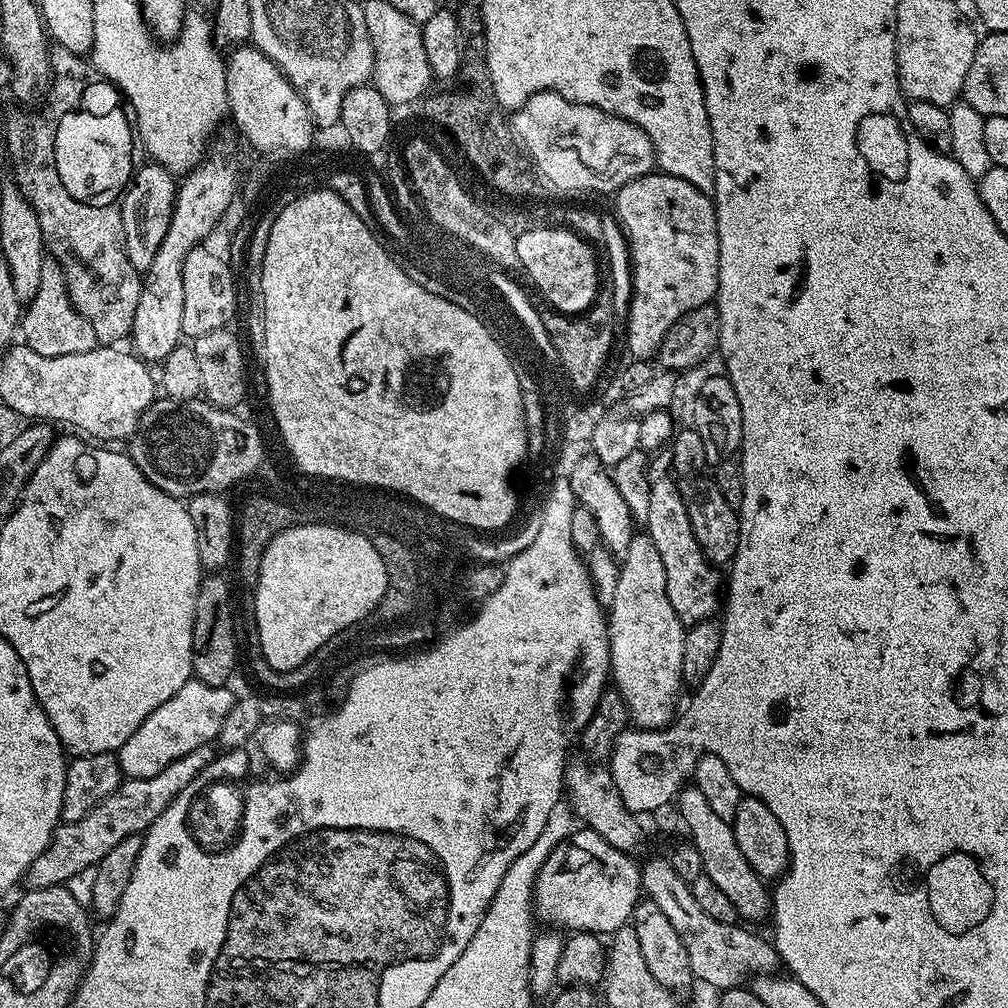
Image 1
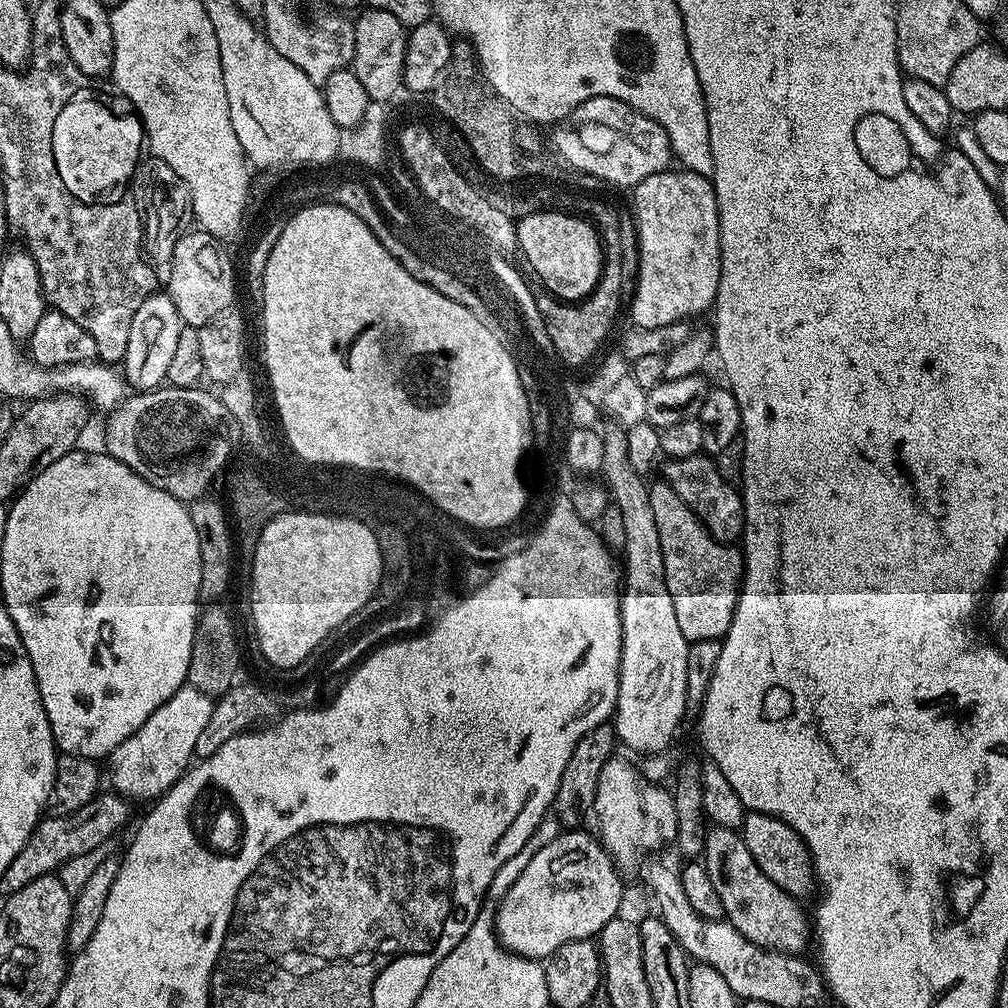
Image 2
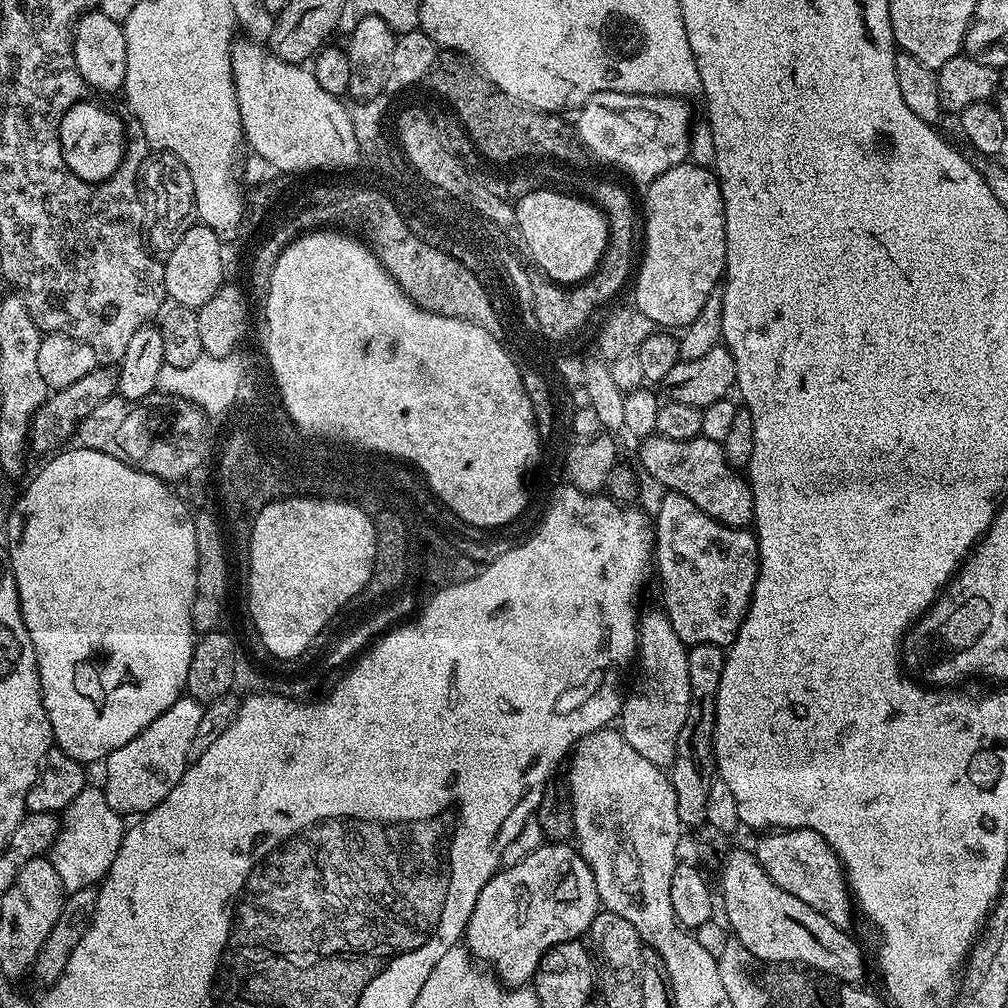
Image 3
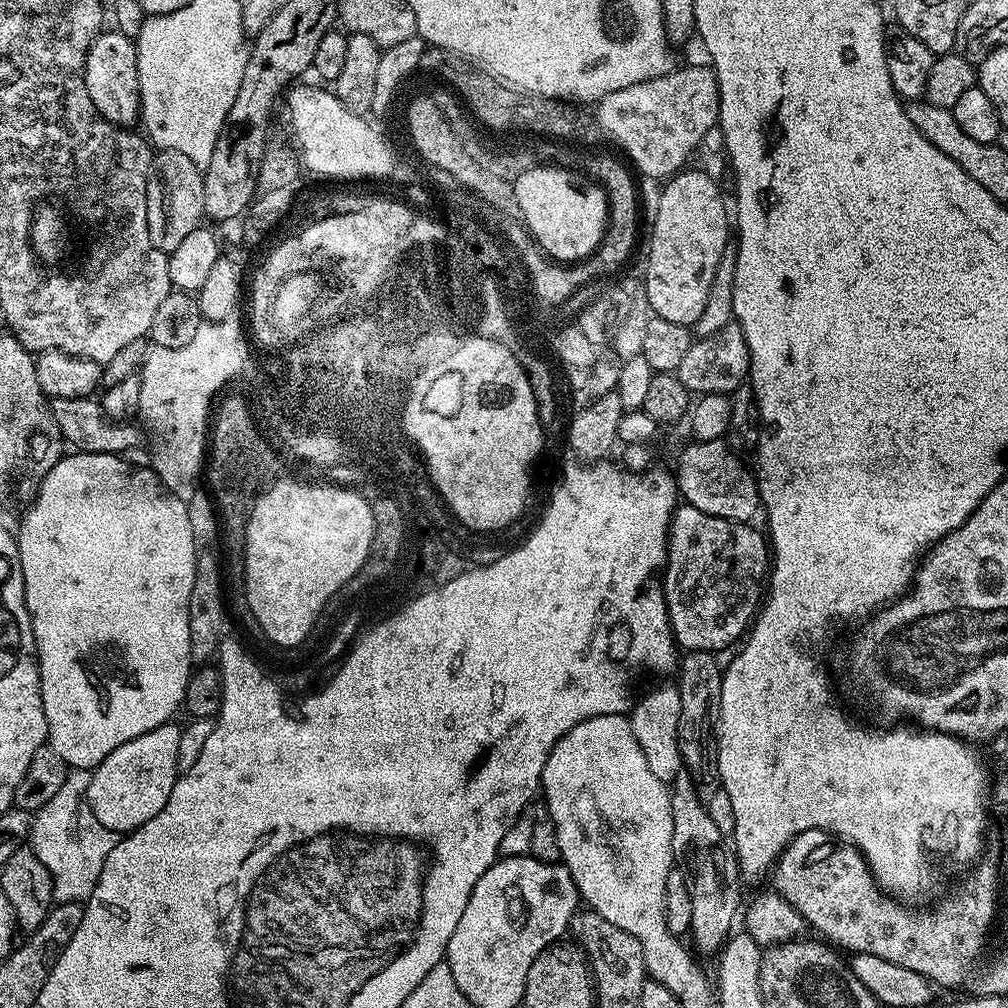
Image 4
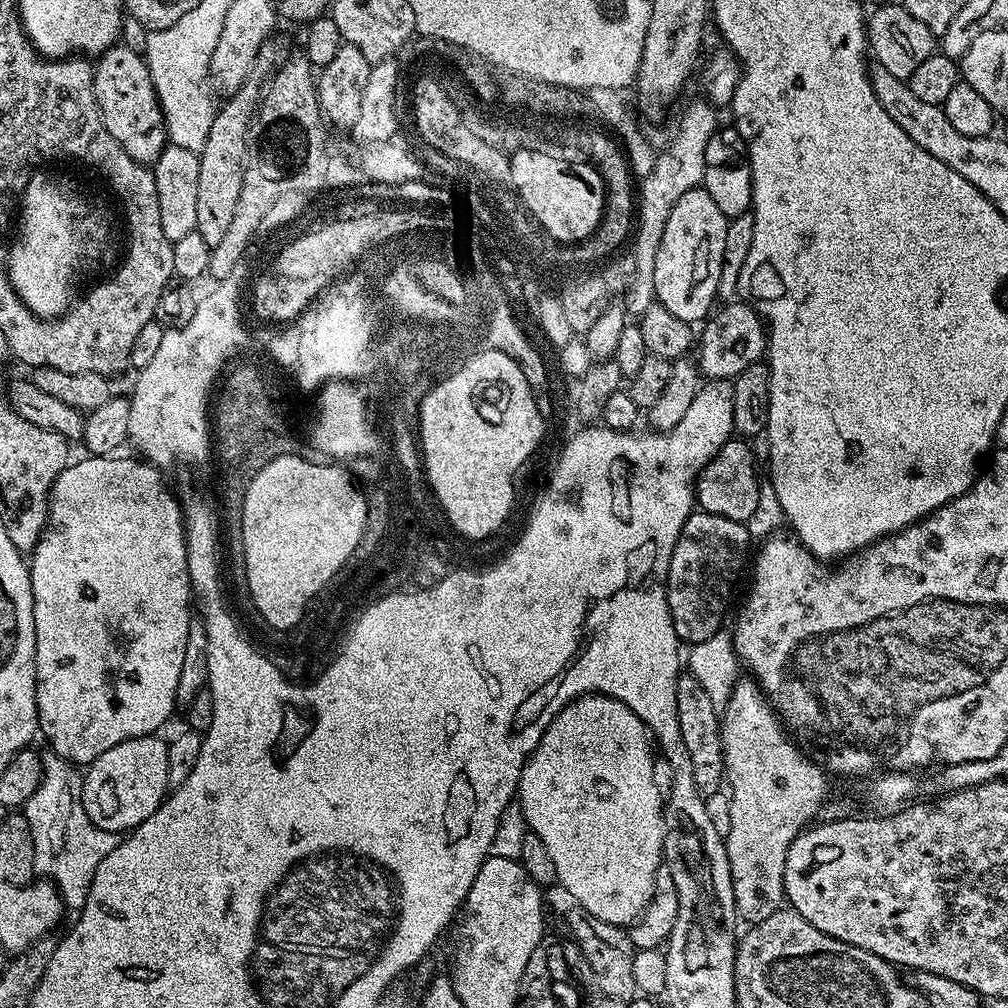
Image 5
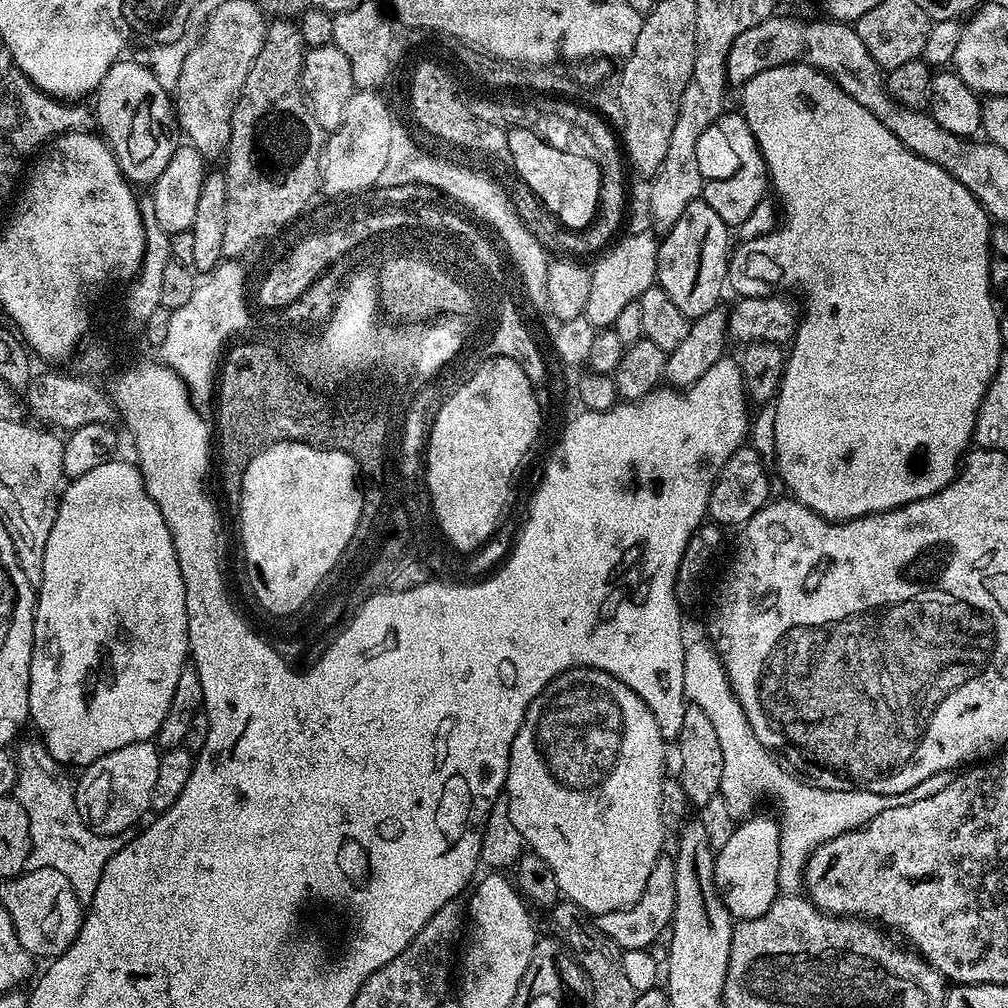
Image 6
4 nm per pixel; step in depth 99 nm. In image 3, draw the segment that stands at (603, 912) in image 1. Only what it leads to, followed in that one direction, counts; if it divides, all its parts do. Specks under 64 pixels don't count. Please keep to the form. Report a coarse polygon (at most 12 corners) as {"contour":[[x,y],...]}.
{"contour":[[571,843],[482,886],[463,939],[524,986],[601,910]]}

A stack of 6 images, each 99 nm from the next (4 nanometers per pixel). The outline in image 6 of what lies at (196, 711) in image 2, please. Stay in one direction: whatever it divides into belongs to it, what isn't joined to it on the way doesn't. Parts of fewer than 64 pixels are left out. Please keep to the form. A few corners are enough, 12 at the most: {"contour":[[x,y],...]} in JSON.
{"contour":[[143,740],[75,781],[84,823],[127,833],[152,807],[162,755]]}

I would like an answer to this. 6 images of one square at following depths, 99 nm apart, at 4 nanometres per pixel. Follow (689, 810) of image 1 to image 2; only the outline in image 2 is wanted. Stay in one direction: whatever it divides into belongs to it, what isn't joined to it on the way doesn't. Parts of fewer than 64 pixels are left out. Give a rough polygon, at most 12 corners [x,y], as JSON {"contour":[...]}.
{"contour":[[713,825],[702,863],[747,941],[801,955],[812,926],[758,868],[743,836]]}

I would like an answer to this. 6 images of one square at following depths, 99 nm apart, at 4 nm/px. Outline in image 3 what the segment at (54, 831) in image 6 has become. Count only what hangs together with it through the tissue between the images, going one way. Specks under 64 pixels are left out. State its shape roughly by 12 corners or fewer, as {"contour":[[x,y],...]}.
{"contour":[[103,787],[64,809],[50,849],[65,893],[114,866],[125,817]]}

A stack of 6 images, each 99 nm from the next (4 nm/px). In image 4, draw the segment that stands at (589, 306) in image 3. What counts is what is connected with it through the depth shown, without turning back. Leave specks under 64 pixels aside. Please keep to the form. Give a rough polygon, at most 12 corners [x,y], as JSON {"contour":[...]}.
{"contour":[[615,155],[589,164],[609,199],[599,246],[579,262],[528,253],[544,301],[614,275],[640,236],[633,169]]}

